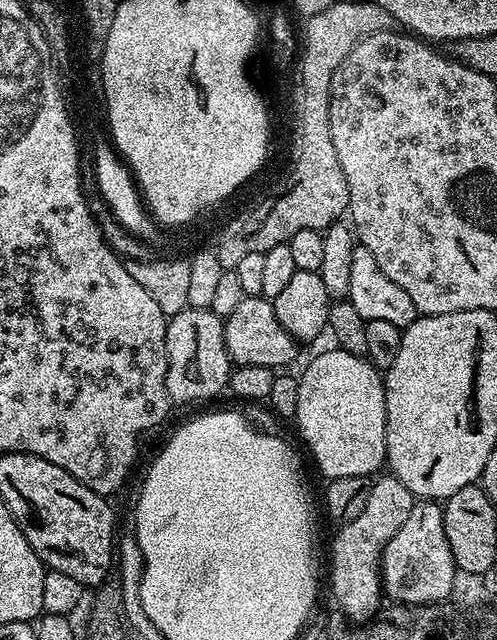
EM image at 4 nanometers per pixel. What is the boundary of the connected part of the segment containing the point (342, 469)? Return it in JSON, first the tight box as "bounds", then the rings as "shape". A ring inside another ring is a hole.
{"bounds":[295,350,386,480],"shape":[[[331,350],[314,356],[305,365],[304,376],[299,376],[295,426],[300,426],[300,435],[325,480],[375,476],[386,463],[386,397],[381,372],[363,355]]]}

